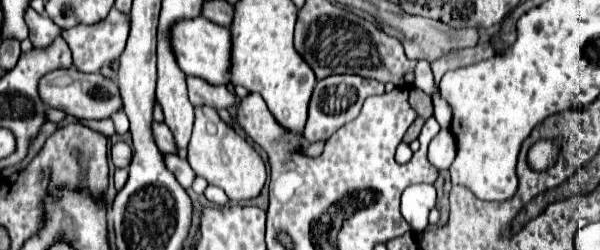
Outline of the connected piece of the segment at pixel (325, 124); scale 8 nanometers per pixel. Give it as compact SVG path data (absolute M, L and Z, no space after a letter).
M332 75L316 83L316 89L312 93L310 101L310 111L308 111L308 123L304 127L304 137L308 143L316 141L326 141L338 127L344 123L350 123L360 115L362 103L370 95L382 95L384 85L380 81L364 79L360 75Z

